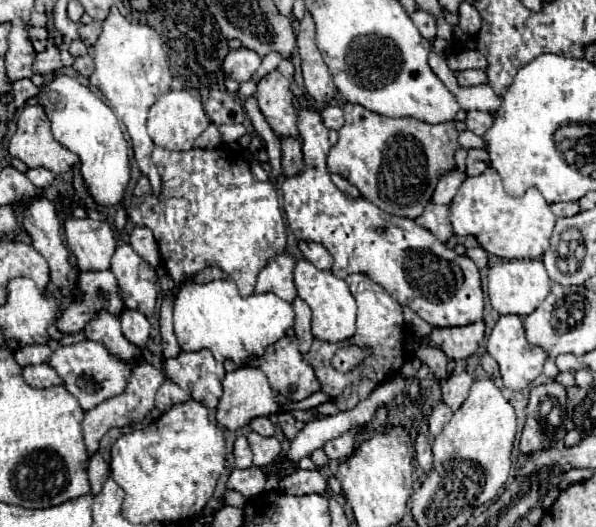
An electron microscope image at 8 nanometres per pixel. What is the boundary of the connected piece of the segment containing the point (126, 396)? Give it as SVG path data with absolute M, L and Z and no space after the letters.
M140 363L132 371L128 387L126 387L126 391L122 395L116 395L116 397L104 401L102 405L94 407L92 411L88 411L84 421L82 421L82 431L84 431L84 441L86 441L88 453L94 455L98 451L98 443L108 433L108 429L112 429L112 427L128 427L128 425L144 421L146 415L154 409L154 395L158 391L158 387L164 383L164 379L166 377L164 377L164 373L160 369L156 369L150 363Z

